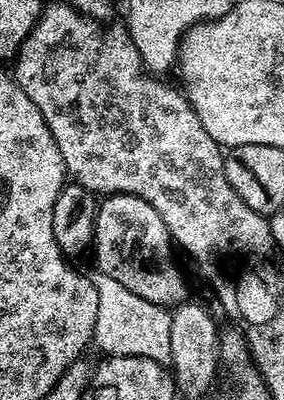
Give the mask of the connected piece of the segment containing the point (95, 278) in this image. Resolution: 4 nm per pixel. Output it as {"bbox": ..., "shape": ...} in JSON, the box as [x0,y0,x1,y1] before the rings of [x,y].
{"bbox":[91,271,171,365],"shape":[[[94,271],[91,279],[99,294],[99,314],[95,314],[92,343],[105,356],[151,358],[168,365],[171,358],[171,312],[168,307],[147,302],[139,294],[131,294],[127,286],[115,282],[109,272]]]}

